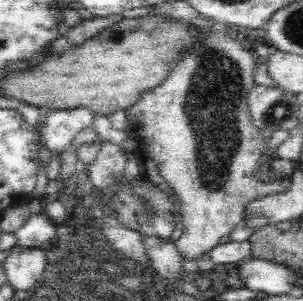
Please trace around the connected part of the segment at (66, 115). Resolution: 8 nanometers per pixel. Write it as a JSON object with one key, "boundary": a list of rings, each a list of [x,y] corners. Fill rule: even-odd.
{"boundary":[[[60,109],[45,112],[40,133],[50,154],[58,158],[69,148],[73,139],[86,127],[91,127],[93,113],[88,109]]]}

